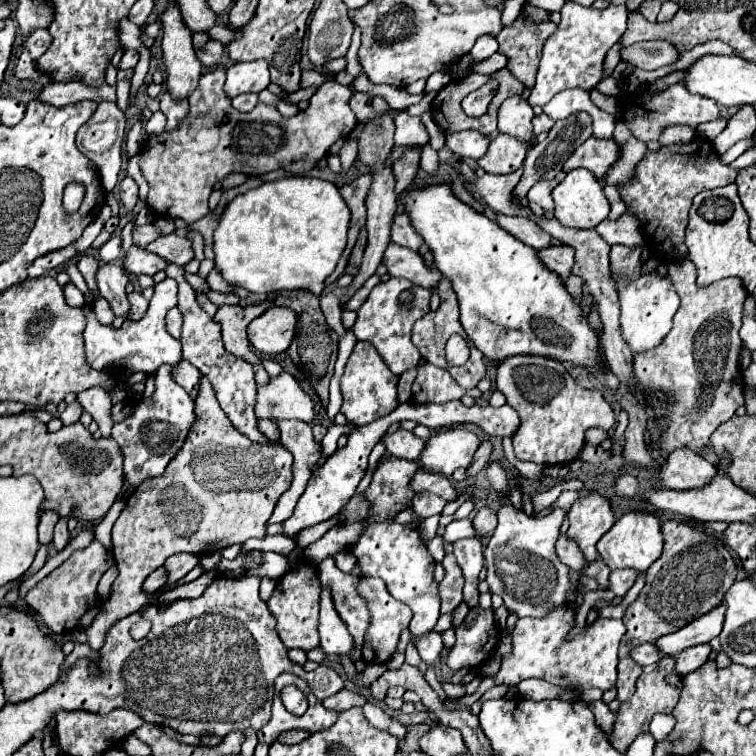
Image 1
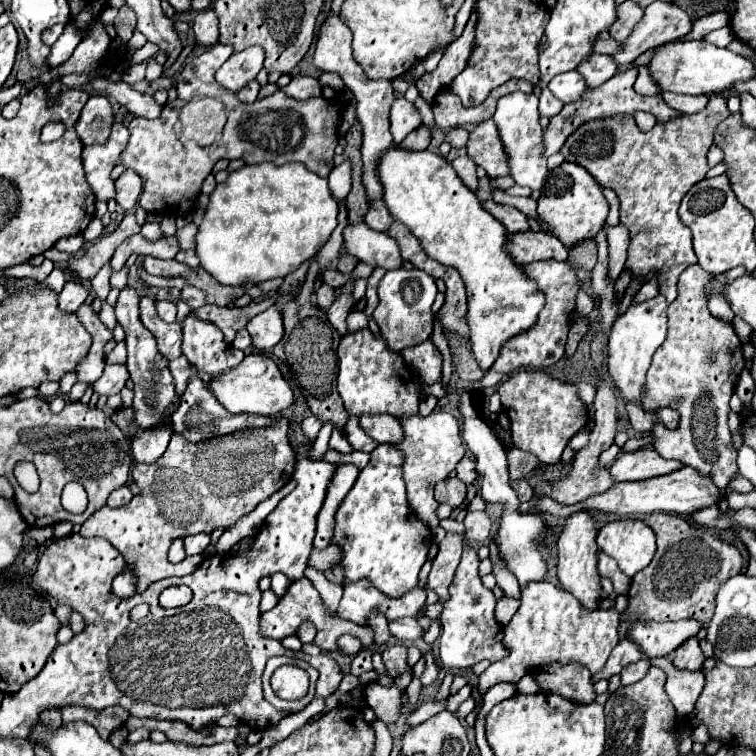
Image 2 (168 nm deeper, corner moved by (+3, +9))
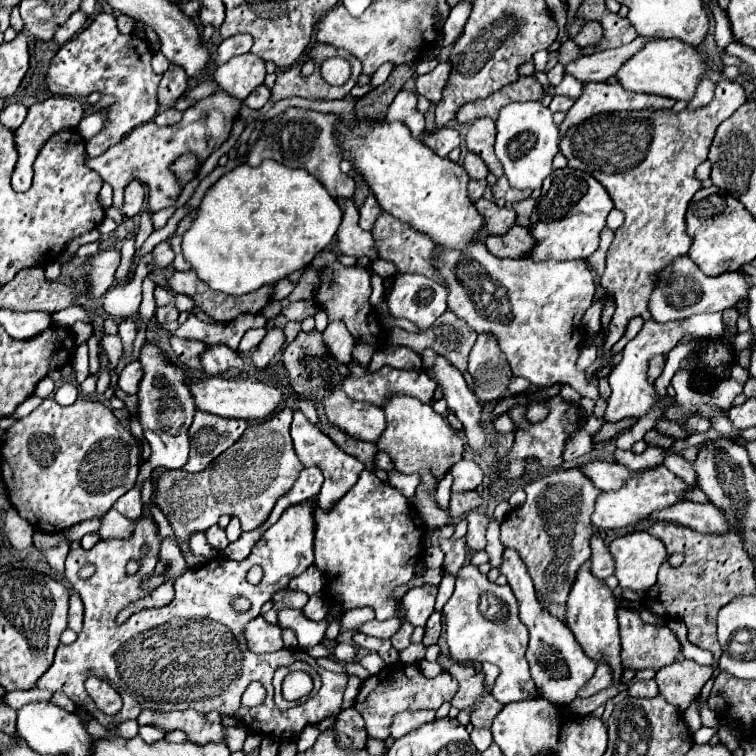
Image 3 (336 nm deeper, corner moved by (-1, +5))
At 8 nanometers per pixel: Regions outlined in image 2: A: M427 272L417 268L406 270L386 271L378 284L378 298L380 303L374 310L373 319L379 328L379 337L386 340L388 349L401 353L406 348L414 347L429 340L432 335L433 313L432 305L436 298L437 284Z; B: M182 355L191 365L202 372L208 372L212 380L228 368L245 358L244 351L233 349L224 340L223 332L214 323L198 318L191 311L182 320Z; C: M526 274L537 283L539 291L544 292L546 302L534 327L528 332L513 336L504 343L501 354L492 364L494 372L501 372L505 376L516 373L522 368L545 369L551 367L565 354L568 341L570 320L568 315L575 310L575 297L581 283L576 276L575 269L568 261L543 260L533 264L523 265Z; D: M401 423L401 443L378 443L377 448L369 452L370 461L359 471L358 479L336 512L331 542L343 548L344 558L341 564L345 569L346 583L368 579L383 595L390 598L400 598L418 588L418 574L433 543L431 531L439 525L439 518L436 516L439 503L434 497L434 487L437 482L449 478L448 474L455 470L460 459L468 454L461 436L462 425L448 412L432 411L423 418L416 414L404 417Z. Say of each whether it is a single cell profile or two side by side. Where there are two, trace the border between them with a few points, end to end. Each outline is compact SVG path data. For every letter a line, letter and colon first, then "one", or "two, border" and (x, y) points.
A: one
B: one
C: one
D: two, border (397, 445), (404, 457), (402, 474), (408, 506), (431, 530)

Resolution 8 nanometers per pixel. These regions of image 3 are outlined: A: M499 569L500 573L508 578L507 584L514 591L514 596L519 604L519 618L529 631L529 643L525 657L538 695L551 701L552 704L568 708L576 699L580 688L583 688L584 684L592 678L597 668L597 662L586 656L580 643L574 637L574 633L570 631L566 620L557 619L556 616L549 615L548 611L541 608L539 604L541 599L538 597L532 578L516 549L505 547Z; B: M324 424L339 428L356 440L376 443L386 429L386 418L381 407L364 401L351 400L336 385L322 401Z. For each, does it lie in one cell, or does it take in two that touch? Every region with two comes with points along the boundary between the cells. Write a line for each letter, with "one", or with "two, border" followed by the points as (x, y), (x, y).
A: one
B: one

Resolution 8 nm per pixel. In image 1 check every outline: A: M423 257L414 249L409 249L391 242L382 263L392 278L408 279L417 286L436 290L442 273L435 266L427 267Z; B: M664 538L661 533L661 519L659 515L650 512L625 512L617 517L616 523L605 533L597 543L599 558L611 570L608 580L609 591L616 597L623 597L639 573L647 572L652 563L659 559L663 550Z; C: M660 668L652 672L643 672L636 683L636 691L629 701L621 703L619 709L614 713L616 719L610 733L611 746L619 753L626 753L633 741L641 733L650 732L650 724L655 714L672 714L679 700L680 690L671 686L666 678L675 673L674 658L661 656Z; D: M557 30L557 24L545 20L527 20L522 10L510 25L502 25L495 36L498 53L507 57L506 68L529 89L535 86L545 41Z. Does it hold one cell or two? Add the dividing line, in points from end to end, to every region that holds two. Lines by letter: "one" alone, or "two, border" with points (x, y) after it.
A: one
B: two, border (611, 570), (632, 568), (638, 573)
C: one
D: one

